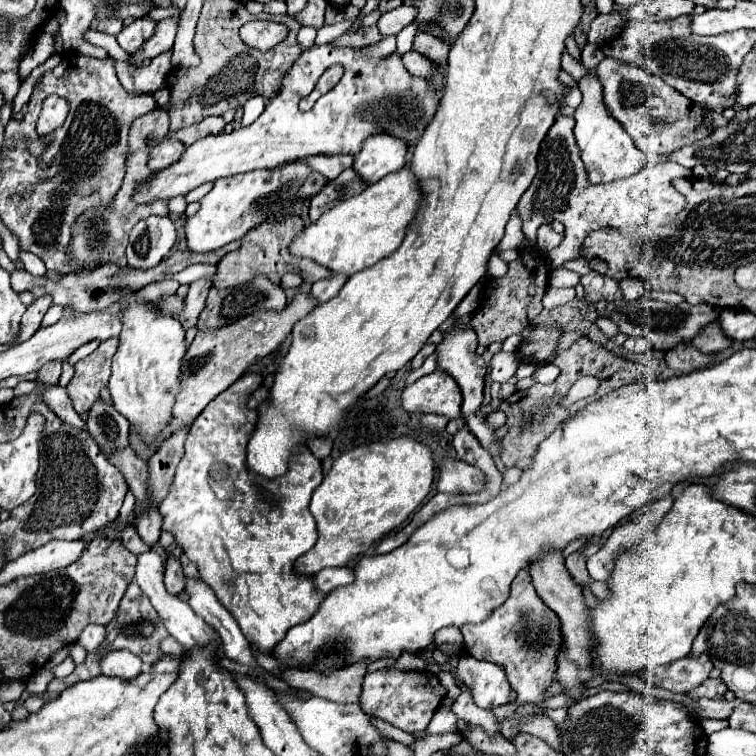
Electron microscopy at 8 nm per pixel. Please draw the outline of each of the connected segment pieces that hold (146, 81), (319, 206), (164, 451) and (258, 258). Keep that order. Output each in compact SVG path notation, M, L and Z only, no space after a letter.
M171 51L157 55L147 67L131 67L129 61L117 59L113 59L113 67L129 93L155 93L165 85L165 77L171 71Z
M345 169L337 179L329 181L329 183L311 199L311 207L309 207L309 217L311 217L311 221L319 219L319 215L323 215L323 211L331 209L335 203L359 195L365 187L367 187L367 185L363 183L363 179L361 179L353 169Z
M189 429L175 431L175 435L165 439L157 449L157 453L149 459L149 491L151 491L149 501L155 505L159 505L167 497L179 459L183 457L183 451L185 451L183 445L187 435L189 435Z
M285 215L283 219L279 221L265 221L261 223L259 227L251 229L243 239L243 247L233 251L233 253L227 253L219 263L217 263L217 273L215 273L215 281L213 281L213 287L217 289L223 289L223 287L235 287L235 285L241 285L241 283L247 283L251 281L255 275L263 273L271 279L271 283L279 285L281 277L285 273L299 273L305 281L313 283L317 279L323 279L323 277L331 277L331 271L327 271L325 267L319 267L313 259L295 259L289 251L287 251L287 243L291 243L291 239L295 239L295 235L299 235L299 231L303 231L303 221L299 215Z

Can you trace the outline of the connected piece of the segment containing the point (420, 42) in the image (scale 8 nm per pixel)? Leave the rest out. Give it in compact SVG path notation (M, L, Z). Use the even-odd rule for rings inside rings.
M419 31L419 33L415 35L413 49L419 51L419 53L423 53L425 57L429 57L429 59L433 59L433 61L443 63L443 61L447 59L447 53L449 53L451 47L449 47L445 41L437 39L437 37L433 37L433 35L425 33L425 31Z

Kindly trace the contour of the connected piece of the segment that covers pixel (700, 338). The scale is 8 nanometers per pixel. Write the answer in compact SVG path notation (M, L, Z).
M709 323L705 325L699 335L693 339L693 345L701 351L701 353L719 353L725 351L727 347L731 347L731 339L727 339L719 327L719 323Z

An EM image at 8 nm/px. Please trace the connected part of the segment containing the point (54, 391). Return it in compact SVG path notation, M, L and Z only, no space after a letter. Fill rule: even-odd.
M61 385L47 387L47 407L51 407L51 411L55 411L55 415L59 415L65 423L85 429L85 421L71 407L71 399L69 399L65 387L61 387Z

